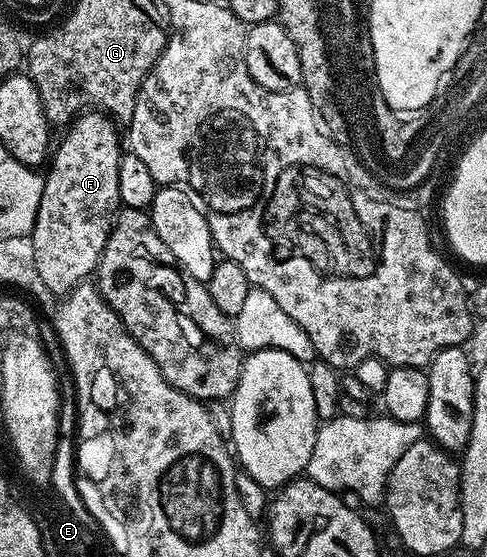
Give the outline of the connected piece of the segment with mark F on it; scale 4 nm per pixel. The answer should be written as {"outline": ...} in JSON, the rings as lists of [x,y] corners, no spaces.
{"outline":[[[85,111],[67,126],[60,146],[55,146],[50,157],[52,170],[44,177],[42,203],[30,238],[33,241],[34,259],[41,282],[49,294],[63,295],[77,285],[87,282],[96,272],[102,251],[112,233],[114,218],[121,208],[118,195],[118,163],[122,156],[122,137],[116,134],[117,122],[103,111]]]}

